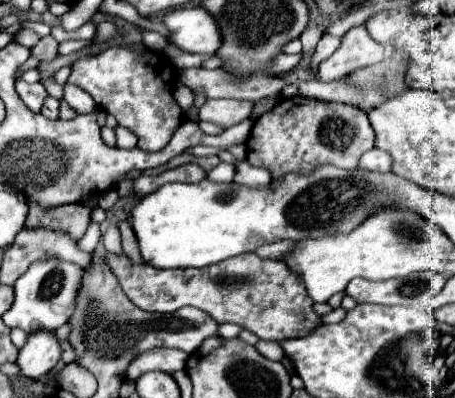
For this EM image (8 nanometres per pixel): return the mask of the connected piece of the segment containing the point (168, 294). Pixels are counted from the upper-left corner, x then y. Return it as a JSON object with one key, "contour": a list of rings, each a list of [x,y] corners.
{"contour":[[[255,253],[235,255],[221,263],[207,265],[201,269],[155,269],[151,265],[133,265],[125,255],[115,257],[107,255],[107,263],[111,271],[117,275],[125,295],[145,311],[159,311],[159,313],[173,313],[185,305],[197,307],[211,315],[217,323],[235,323],[243,329],[253,331],[259,339],[265,341],[283,341],[289,337],[307,337],[311,335],[317,325],[321,325],[321,317],[313,311],[313,299],[307,295],[303,283],[295,273],[287,269],[283,261],[261,259]]]}

